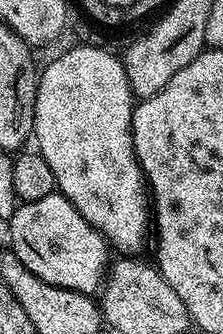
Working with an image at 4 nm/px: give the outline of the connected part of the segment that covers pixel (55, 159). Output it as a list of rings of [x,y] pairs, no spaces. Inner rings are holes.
[[[82,44],[78,48],[68,49],[60,54],[62,56],[55,57],[46,68],[42,67],[39,72],[37,101],[35,102],[35,122],[33,123],[36,151],[41,153],[41,157],[47,162],[47,166],[51,166],[51,174],[55,174],[55,182],[57,183],[56,191],[73,203],[75,210],[79,210],[79,214],[83,214],[83,218],[87,218],[87,222],[95,231],[100,232],[114,249],[117,247],[121,251],[118,253],[140,253],[137,251],[140,250],[141,243],[145,240],[145,231],[148,228],[150,231],[151,228],[151,196],[147,191],[145,173],[141,171],[141,163],[137,160],[137,155],[133,149],[133,109],[135,107],[135,97],[129,87],[129,79],[125,73],[122,57],[118,53],[116,56],[113,50],[109,48],[96,48],[95,46],[83,46]]]

